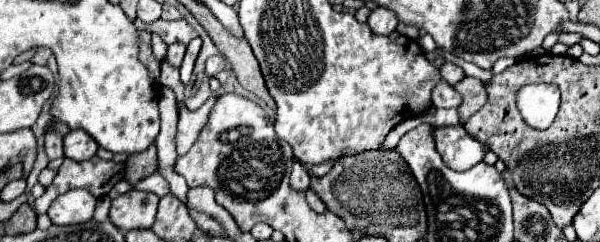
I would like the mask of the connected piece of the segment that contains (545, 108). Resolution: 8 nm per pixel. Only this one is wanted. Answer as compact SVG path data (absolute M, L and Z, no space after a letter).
M531 84L521 88L521 92L517 94L517 106L521 108L521 116L529 126L539 130L545 130L553 124L555 116L557 116L557 108L559 108L559 92L555 86L549 84Z

